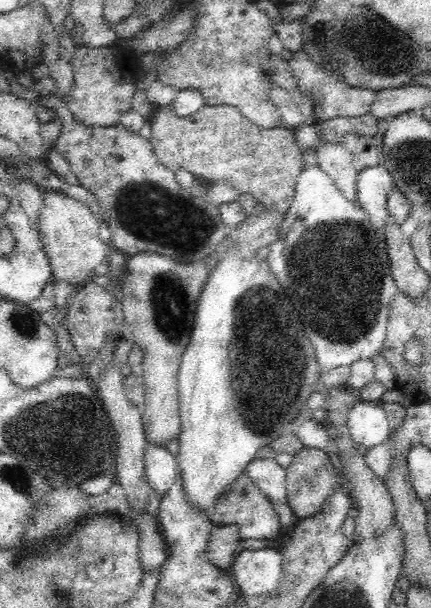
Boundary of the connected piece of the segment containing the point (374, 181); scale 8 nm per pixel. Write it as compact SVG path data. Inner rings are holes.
M381 165L358 172L356 181L358 204L369 214L370 222L379 230L389 220L386 208L388 197L394 191L394 181L389 171Z

